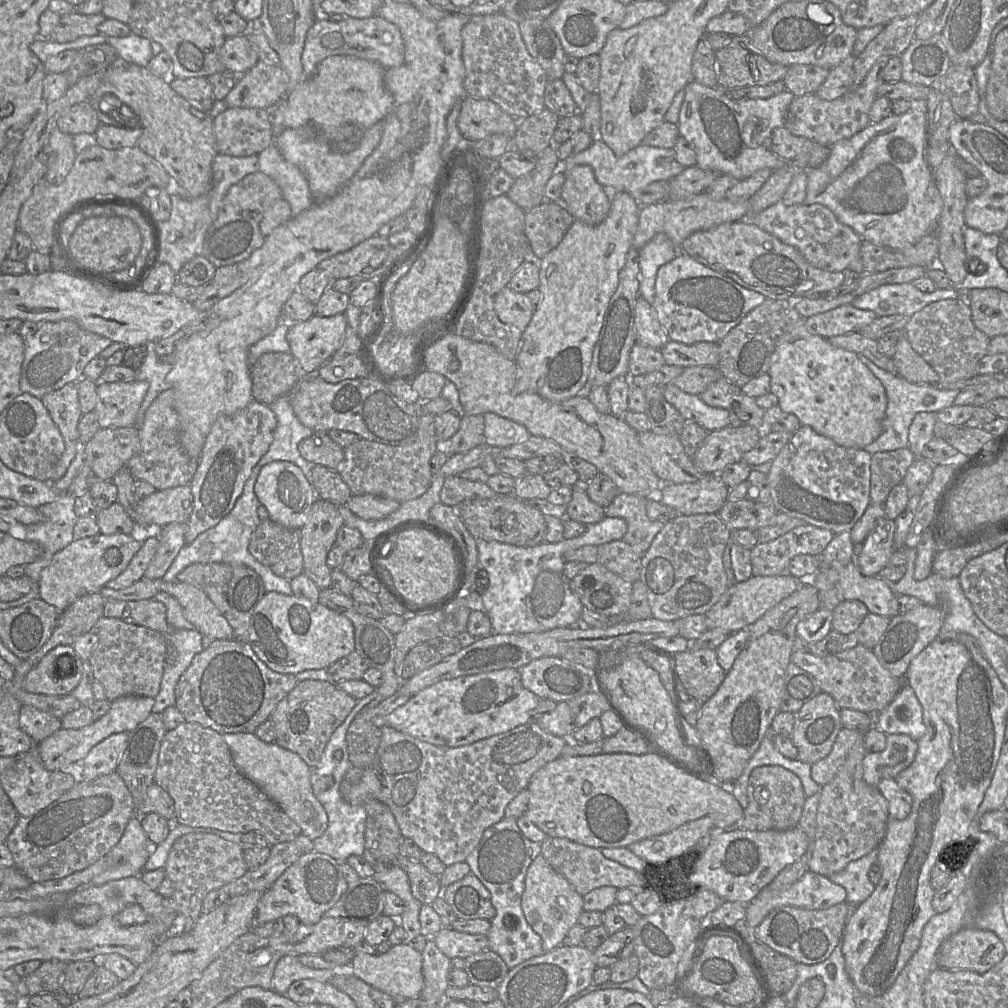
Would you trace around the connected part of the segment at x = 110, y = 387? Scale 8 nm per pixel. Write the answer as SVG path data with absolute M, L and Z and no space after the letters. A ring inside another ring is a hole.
M134 380L132 382L98 382L97 404L95 412L101 428L125 428L136 425L136 416L147 395L149 383Z

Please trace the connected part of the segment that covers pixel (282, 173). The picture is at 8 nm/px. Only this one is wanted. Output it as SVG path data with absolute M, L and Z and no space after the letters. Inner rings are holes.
M272 143L258 154L259 171L270 176L280 187L282 197L290 204L292 217L313 205L313 196L303 172L288 162Z

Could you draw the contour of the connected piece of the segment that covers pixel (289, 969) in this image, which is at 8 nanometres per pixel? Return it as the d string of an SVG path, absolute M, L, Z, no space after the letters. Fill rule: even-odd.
M286 955L275 966L270 990L286 995L290 985L297 980L312 979L330 982L333 976L335 976L335 967L333 969L312 969L301 964L298 956Z

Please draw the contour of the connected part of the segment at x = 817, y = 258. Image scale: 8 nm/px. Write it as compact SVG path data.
M780 200L755 215L748 215L746 219L783 243L796 248L811 265L817 268L827 271L849 269L859 274L865 272L860 257L862 238L840 222L834 213L822 204L786 205Z

